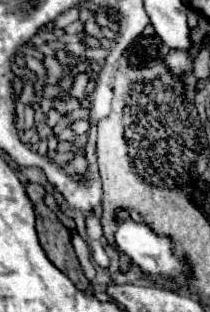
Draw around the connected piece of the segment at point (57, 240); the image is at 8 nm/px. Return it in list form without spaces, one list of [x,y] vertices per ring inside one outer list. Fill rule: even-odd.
[[[27,184],[25,186],[27,196],[33,202],[35,216],[37,216],[37,234],[39,242],[47,254],[47,258],[67,276],[79,290],[89,288],[89,280],[81,272],[79,260],[75,256],[75,250],[71,246],[71,234],[65,226],[59,224],[57,216],[43,204],[45,190],[39,184]]]

